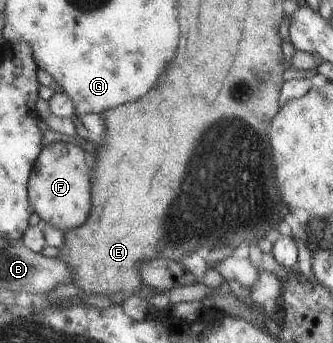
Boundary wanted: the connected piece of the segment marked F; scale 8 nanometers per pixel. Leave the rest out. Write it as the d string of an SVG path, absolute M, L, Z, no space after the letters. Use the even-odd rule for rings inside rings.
M63 141L45 145L39 153L39 161L35 161L35 177L31 177L31 185L27 185L27 193L31 193L30 206L38 219L61 233L81 226L91 205L87 173L83 151L77 145Z

